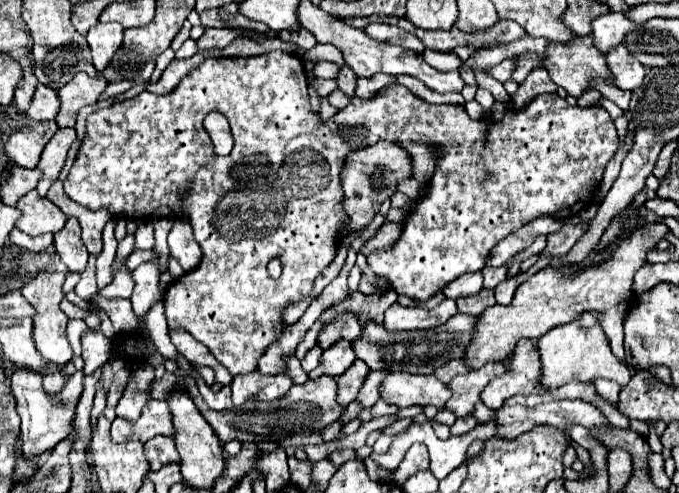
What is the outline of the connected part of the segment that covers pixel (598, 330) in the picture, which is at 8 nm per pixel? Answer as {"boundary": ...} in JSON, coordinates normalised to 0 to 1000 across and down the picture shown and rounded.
{"boundary":[[[876,631],[856,635],[847,651],[814,663],[814,671],[809,671],[806,680],[800,680],[791,692],[791,704],[797,716],[797,736],[800,736],[797,777],[803,777],[803,785],[820,789],[841,773],[856,773],[856,777],[873,781],[876,769],[897,769],[912,781],[926,777],[929,753],[926,753],[926,744],[920,744],[920,736],[915,736],[903,720],[903,712],[897,704],[897,688],[885,663],[882,643],[885,639]]]}

